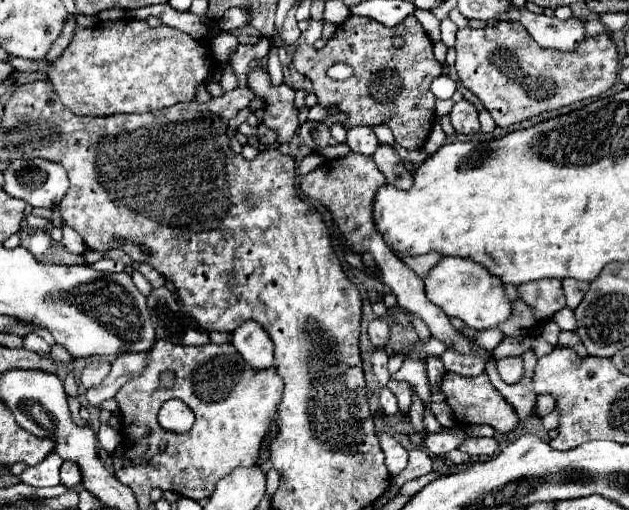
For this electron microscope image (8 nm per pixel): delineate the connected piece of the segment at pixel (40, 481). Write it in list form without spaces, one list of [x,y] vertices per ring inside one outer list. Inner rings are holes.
[[[50,453],[42,463],[34,465],[34,467],[28,467],[20,475],[20,479],[22,479],[22,483],[32,485],[32,487],[52,487],[52,485],[60,485],[60,477],[58,477],[60,465],[62,465],[62,459],[56,453]]]

